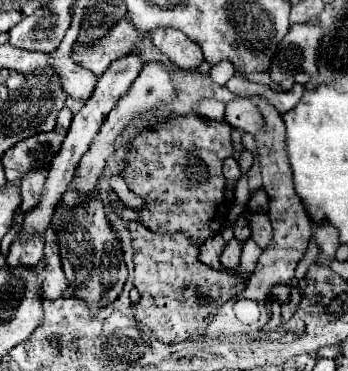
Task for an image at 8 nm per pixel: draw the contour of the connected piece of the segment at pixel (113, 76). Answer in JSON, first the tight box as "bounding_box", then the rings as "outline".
{"bounding_box":[24,52,144,234],"outline":[[[132,52],[132,54],[128,54],[128,56],[120,58],[120,60],[116,60],[114,64],[110,64],[110,68],[102,74],[102,78],[98,78],[98,84],[96,84],[96,88],[94,88],[94,96],[90,96],[90,100],[84,102],[82,110],[80,110],[78,114],[74,114],[72,124],[70,124],[70,130],[68,130],[68,136],[66,136],[66,140],[62,142],[60,152],[58,152],[58,154],[54,156],[54,160],[52,160],[52,166],[50,166],[50,172],[48,172],[46,184],[44,184],[44,192],[42,192],[42,202],[40,202],[40,206],[38,206],[34,212],[26,214],[26,220],[24,220],[24,222],[26,222],[26,232],[44,234],[46,226],[50,224],[50,216],[52,216],[52,212],[54,212],[54,206],[58,204],[58,200],[62,198],[62,194],[66,192],[66,188],[70,186],[70,182],[72,182],[72,178],[74,178],[74,170],[76,170],[80,158],[88,152],[88,148],[90,148],[94,136],[98,134],[98,130],[100,130],[104,118],[106,118],[108,112],[118,104],[118,100],[128,92],[128,88],[132,86],[132,80],[140,74],[142,66],[144,66],[144,60],[142,60],[136,52]]]}

